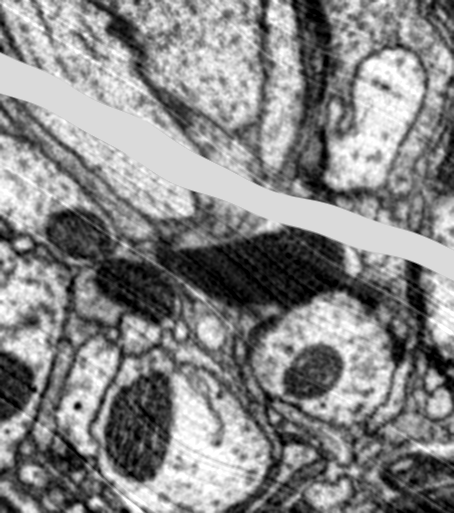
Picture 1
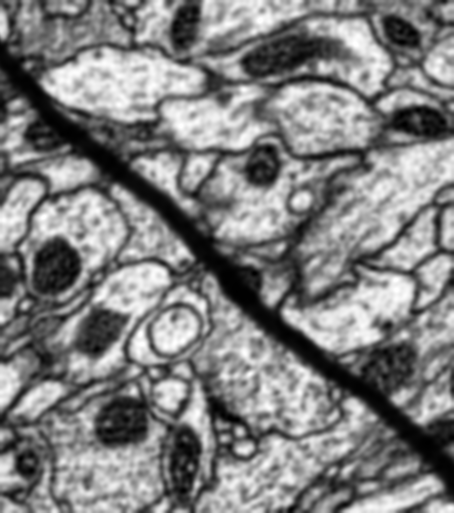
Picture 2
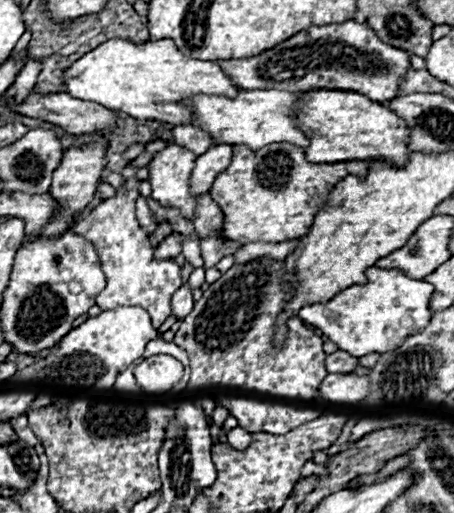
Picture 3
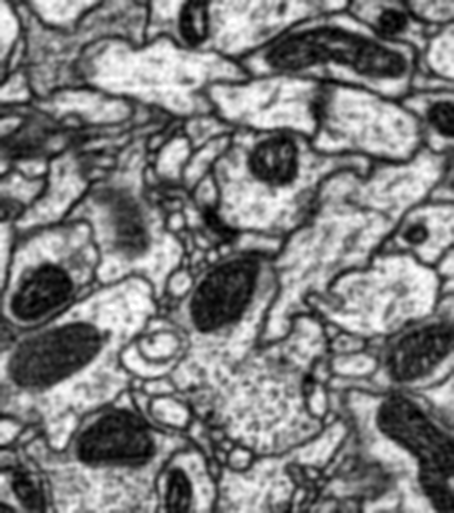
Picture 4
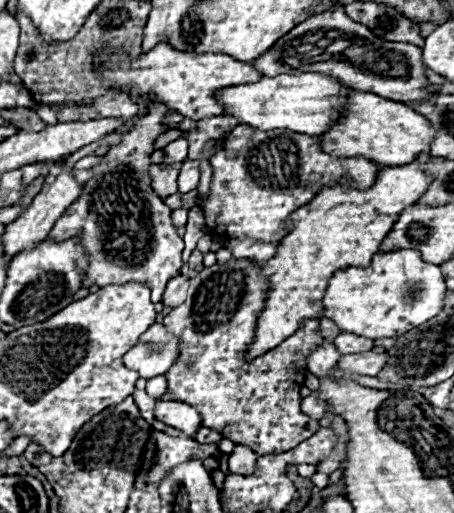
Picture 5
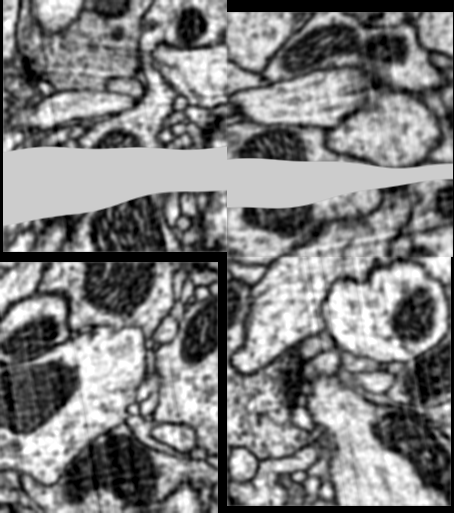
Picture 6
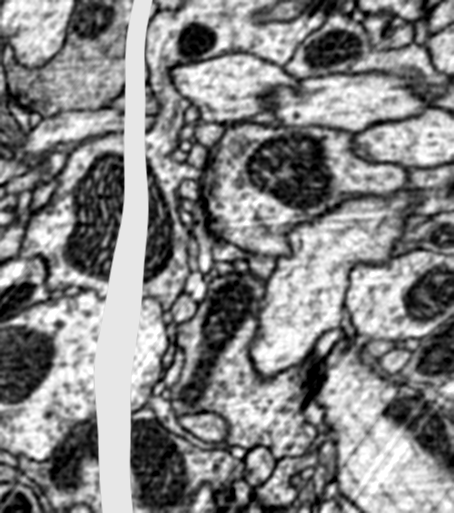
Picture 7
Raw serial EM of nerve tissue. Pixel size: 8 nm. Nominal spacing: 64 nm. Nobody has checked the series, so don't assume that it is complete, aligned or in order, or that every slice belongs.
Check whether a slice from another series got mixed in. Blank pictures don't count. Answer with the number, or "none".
1

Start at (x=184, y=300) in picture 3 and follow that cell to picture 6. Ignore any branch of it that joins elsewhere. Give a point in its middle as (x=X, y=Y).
(x=166, y=332)

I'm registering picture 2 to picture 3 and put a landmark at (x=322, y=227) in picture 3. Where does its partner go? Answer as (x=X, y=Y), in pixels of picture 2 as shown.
(x=308, y=229)

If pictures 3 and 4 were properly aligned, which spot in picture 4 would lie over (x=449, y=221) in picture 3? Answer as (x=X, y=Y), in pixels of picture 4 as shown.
(x=450, y=205)

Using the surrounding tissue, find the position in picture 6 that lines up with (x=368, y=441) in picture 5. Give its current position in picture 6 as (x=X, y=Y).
(x=367, y=454)

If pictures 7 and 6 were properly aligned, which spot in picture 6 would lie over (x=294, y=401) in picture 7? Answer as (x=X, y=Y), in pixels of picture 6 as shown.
(x=274, y=405)

